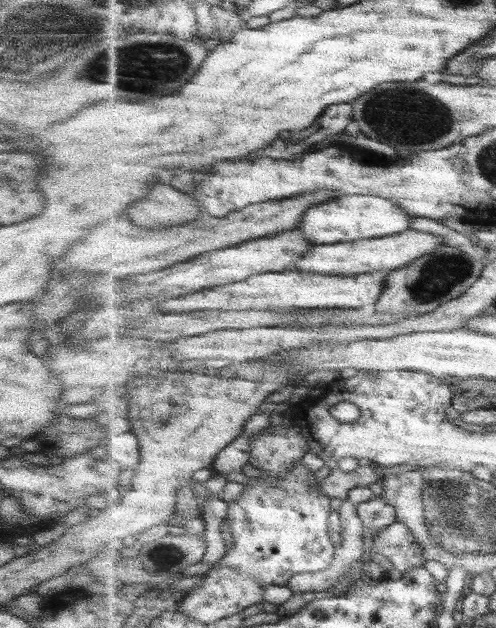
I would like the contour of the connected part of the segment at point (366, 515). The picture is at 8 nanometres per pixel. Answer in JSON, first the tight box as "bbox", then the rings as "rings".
{"bbox":[358,496,398,534],"rings":[[[382,496],[358,505],[358,510],[369,534],[377,534],[398,521],[396,507]]]}

